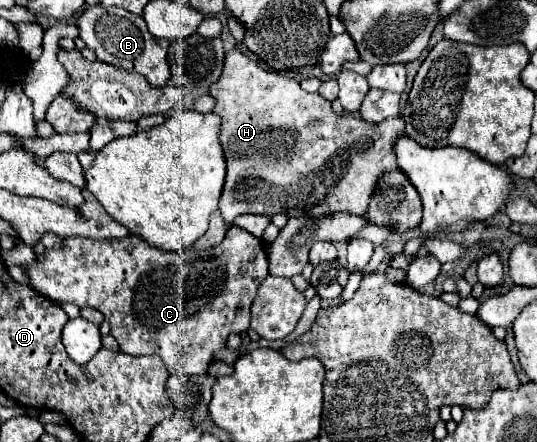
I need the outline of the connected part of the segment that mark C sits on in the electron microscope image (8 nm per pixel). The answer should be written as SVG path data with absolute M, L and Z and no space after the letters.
M232 226L228 228L226 238L208 250L188 250L188 252L164 252L158 248L152 248L150 244L146 244L140 236L124 236L118 240L106 238L106 240L94 240L94 238L82 238L82 236L66 236L62 238L62 248L46 248L42 256L36 256L36 260L32 264L24 266L24 274L28 278L28 286L34 288L40 296L50 298L52 302L64 304L64 302L72 302L78 308L94 308L98 312L104 314L104 320L110 324L110 334L116 338L116 342L120 344L120 350L132 356L150 356L156 354L162 358L162 362L166 364L170 374L180 374L180 376L204 376L212 364L214 354L226 346L226 338L228 334L242 334L250 328L250 306L256 298L258 286L262 284L262 280L268 276L268 258L264 252L264 244L260 238L252 236L250 232L246 232L244 228Z

